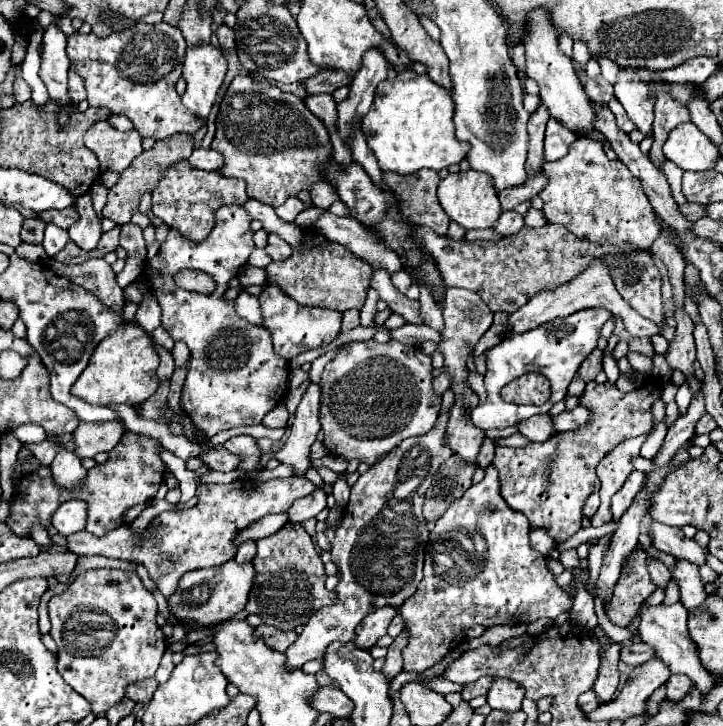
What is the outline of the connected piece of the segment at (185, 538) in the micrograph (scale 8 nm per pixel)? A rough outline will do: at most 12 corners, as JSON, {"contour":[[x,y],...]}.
{"contour":[[306,478],[202,484],[198,506],[68,550],[142,564],[168,598],[184,572],[236,556],[252,522],[288,512]]}

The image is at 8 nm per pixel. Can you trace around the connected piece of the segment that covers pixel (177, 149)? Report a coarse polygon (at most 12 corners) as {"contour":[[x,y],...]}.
{"contour":[[174,134],[134,158],[108,190],[102,216],[128,224],[142,194],[194,150],[194,136]]}

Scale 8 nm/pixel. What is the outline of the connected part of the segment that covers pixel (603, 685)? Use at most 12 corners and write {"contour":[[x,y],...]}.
{"contour":[[608,640],[600,648],[594,692],[600,704],[618,690],[618,656],[622,644]]}

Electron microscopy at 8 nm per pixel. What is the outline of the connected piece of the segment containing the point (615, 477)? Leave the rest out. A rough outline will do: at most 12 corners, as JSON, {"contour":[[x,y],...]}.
{"contour":[[646,436],[618,444],[600,464],[600,508],[592,526],[612,520],[610,498],[622,488]]}

